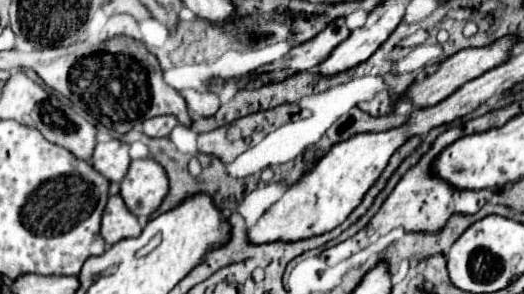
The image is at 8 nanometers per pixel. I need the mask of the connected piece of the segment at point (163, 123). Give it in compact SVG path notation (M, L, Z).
M156 116L144 122L144 134L152 138L162 138L168 136L176 124L178 124L176 116Z

